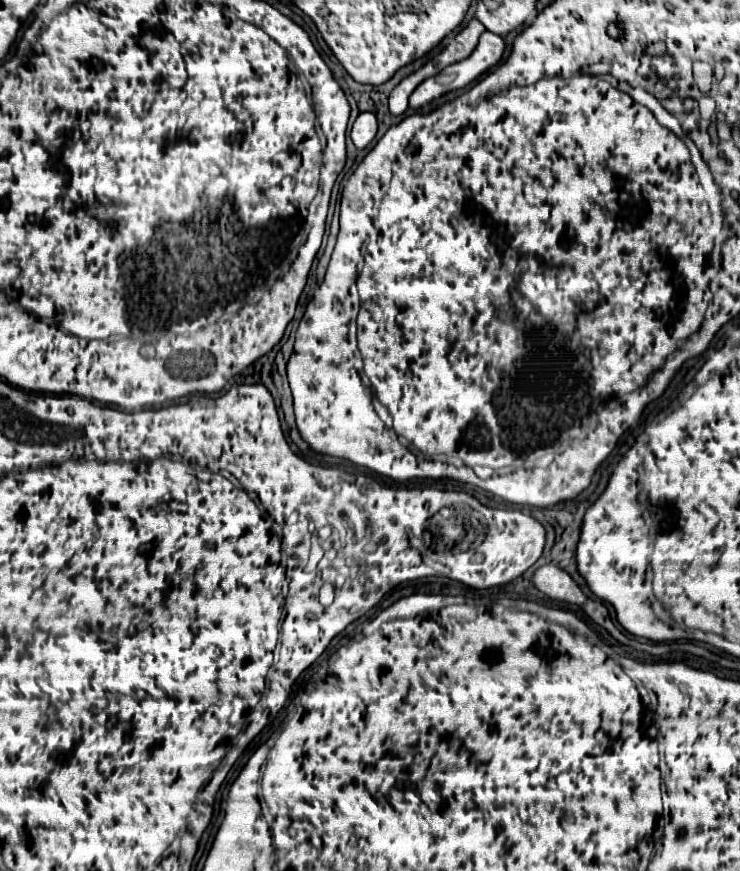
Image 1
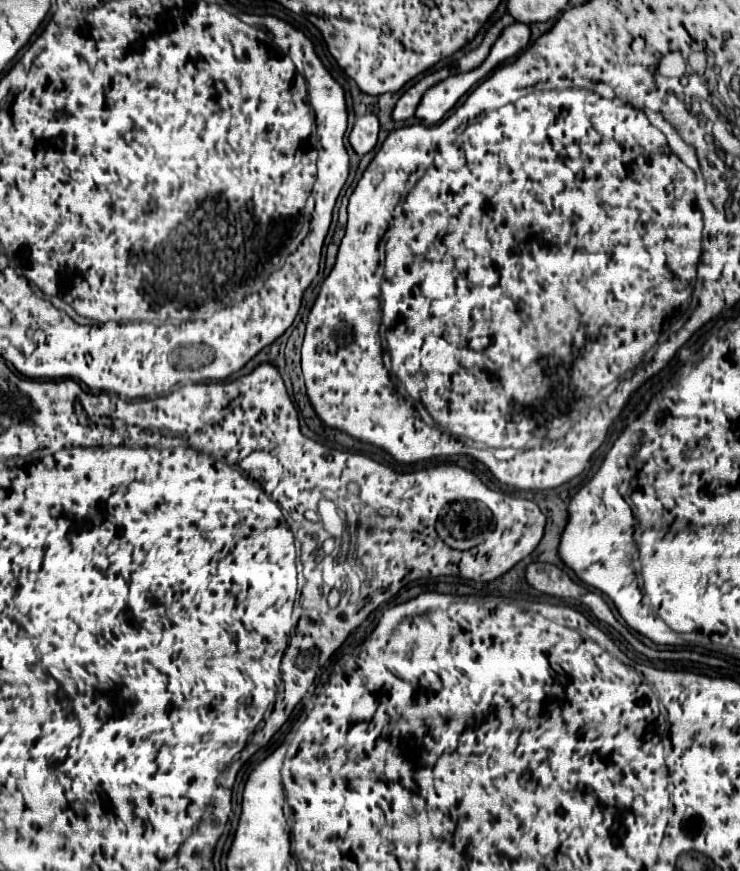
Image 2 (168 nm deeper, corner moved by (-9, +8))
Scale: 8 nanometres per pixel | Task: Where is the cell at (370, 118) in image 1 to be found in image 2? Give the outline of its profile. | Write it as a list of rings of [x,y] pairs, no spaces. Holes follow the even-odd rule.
[[[367,113],[359,117],[349,133],[349,143],[357,155],[369,153],[375,143],[377,143],[377,133],[379,133],[379,121],[373,113]]]

